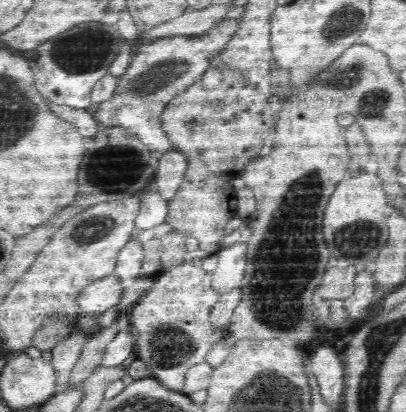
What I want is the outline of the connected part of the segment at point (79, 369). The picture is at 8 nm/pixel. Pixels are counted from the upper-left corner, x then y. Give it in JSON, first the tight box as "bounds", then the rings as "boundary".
{"bounds":[68,314,131,386],"boundary":[[[118,314],[119,318],[109,318],[103,328],[93,333],[84,344],[80,352],[80,362],[77,362],[72,368],[68,384],[77,386],[81,384],[85,378],[89,378],[93,374],[93,370],[97,368],[102,360],[106,346],[115,338],[115,335],[121,331],[131,330],[130,322],[124,314]]]}

